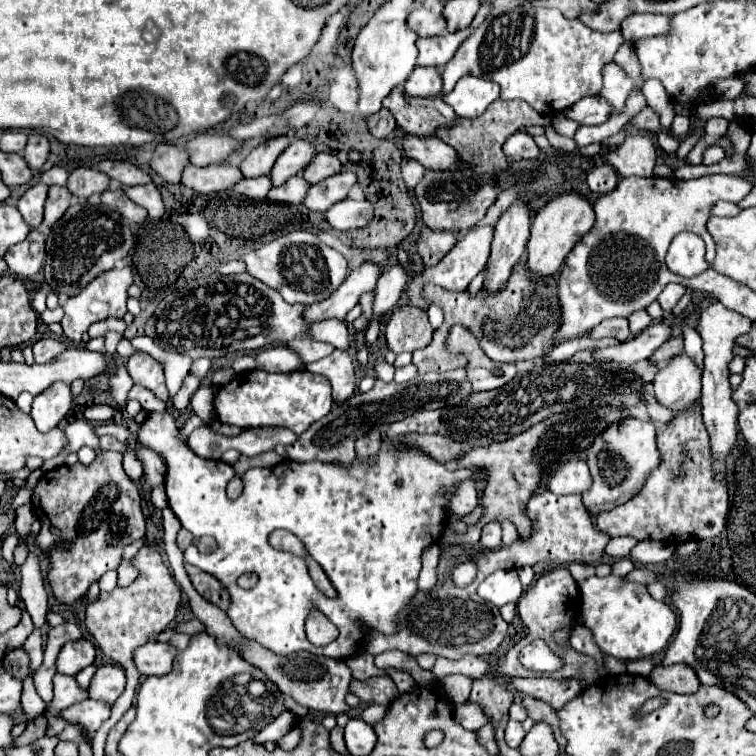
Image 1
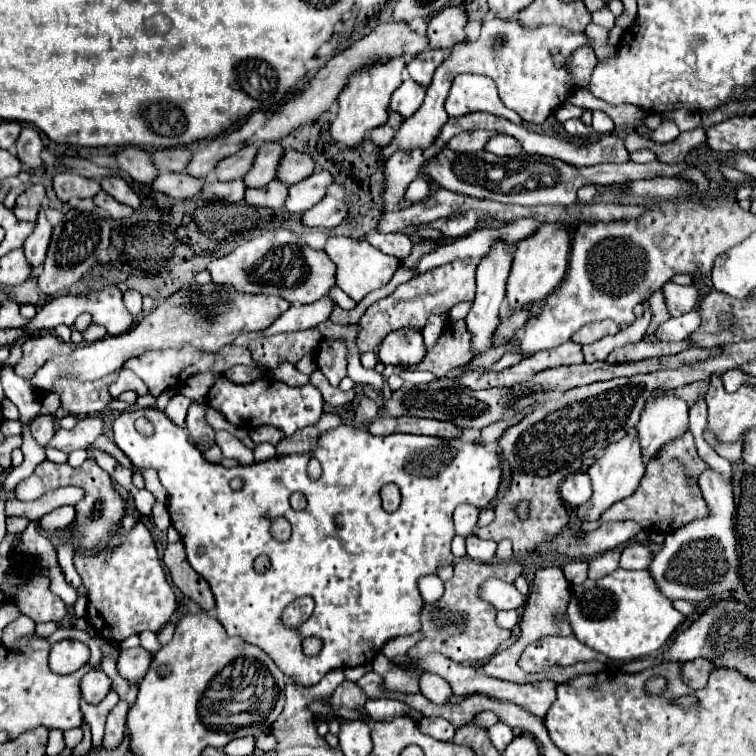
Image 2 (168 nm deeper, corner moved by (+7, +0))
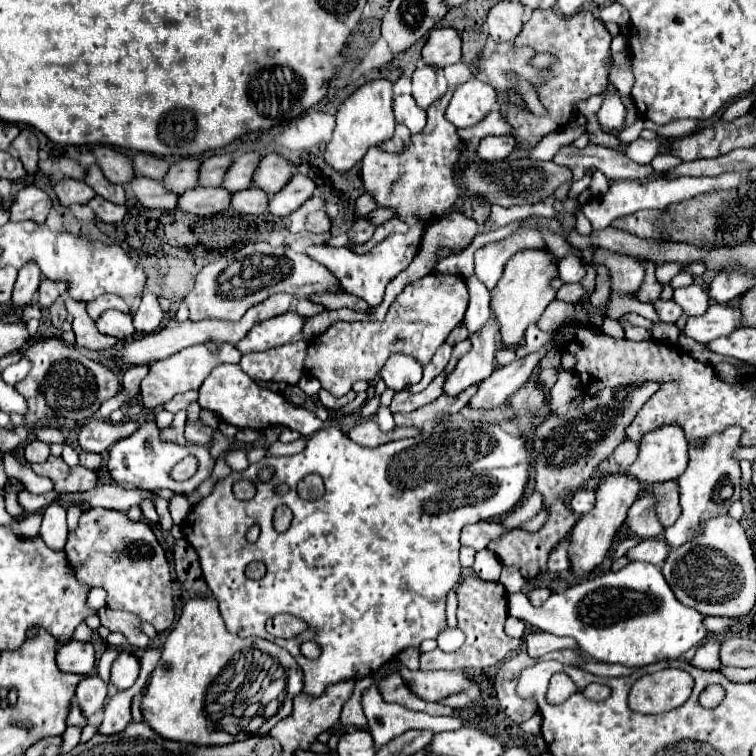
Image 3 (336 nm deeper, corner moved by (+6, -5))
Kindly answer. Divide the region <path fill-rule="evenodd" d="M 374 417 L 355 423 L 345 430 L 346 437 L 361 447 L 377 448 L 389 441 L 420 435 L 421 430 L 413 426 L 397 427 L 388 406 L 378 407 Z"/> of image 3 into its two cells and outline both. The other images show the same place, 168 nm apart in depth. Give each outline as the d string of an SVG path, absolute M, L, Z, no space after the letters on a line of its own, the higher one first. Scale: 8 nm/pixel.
M388 406L378 407L378 411L374 415L374 421L379 425L379 429L384 432L389 432L394 429L396 423L394 421L393 415L389 410Z
M374 418L355 423L353 427L345 430L346 437L361 445L361 447L377 448L389 441L401 440L408 437L420 435L421 430L413 426L395 426L392 431L384 432Z

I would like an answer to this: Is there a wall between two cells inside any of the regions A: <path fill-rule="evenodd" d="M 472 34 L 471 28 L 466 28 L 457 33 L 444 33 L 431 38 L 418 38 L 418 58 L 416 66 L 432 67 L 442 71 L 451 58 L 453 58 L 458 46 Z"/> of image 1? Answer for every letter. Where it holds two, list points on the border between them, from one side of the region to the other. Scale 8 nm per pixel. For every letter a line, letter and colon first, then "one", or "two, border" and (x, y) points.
A: one

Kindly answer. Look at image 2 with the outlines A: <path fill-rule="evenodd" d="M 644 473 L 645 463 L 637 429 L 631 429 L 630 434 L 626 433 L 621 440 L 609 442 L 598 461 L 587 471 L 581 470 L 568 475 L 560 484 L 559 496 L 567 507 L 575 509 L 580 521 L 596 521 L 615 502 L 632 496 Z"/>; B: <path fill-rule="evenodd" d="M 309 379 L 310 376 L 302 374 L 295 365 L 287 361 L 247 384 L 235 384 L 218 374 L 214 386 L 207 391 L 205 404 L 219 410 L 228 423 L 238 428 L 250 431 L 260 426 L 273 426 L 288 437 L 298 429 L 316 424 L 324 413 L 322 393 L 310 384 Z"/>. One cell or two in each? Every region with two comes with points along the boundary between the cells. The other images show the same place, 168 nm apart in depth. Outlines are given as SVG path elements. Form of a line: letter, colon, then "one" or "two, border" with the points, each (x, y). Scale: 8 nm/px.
A: two, border (587, 471), (586, 473), (592, 488), (591, 495), (585, 502), (580, 503), (574, 508)
B: two, border (269, 372), (275, 379), (289, 385), (309, 383)

